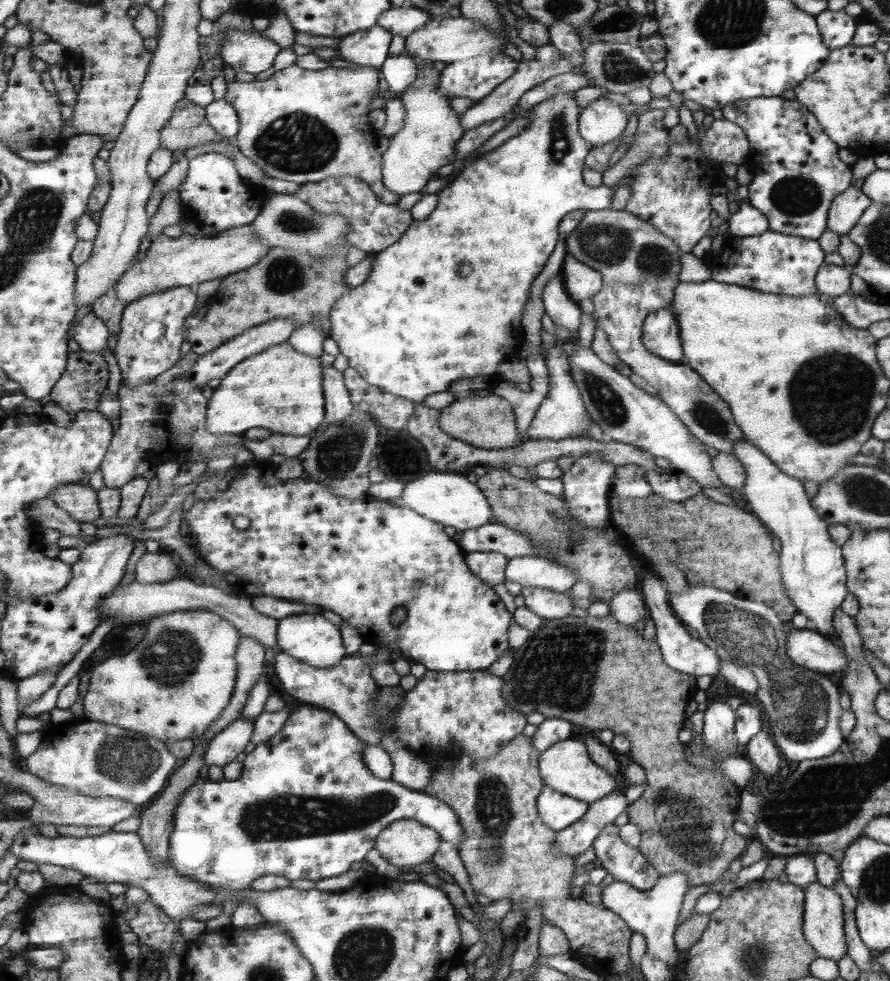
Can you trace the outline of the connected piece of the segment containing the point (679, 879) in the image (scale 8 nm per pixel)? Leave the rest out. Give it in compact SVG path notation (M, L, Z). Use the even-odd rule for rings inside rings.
M672 872L667 876L658 877L657 883L650 890L644 892L637 891L631 885L618 880L602 888L602 906L622 917L631 932L637 932L643 936L646 942L644 954L664 963L681 955L681 953L676 953L673 935L681 902L687 892L685 877L680 872Z

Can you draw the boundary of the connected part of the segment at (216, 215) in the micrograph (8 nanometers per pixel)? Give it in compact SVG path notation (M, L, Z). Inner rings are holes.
M206 152L189 160L185 180L178 191L185 214L200 224L213 227L215 232L249 224L261 211L267 193L263 187L257 188L242 179L234 162L216 152Z

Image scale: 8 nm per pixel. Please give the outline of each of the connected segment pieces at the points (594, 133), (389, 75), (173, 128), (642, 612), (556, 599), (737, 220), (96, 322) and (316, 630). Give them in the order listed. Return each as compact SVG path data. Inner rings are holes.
M602 97L595 99L578 114L578 135L595 148L611 143L626 133L630 123L618 104Z
M407 54L387 55L380 68L383 80L387 83L387 90L392 93L405 91L417 77L416 64Z
M185 97L178 100L171 118L161 128L159 146L173 152L210 142L227 142L236 146L233 139L221 136L210 127L206 120L205 108L193 104Z
M635 589L618 592L613 599L608 600L607 604L610 615L619 624L633 627L637 622L649 617L642 596Z
M523 586L520 594L524 598L524 607L543 620L565 618L573 610L572 601L565 593Z
M740 202L738 209L730 214L727 222L727 236L748 237L757 236L769 227L769 221L749 203Z
M91 311L76 324L73 339L87 353L102 353L111 334L106 321Z
M301 613L277 619L274 636L278 650L314 668L331 668L339 663L341 658L347 657L339 638L339 630L319 613Z

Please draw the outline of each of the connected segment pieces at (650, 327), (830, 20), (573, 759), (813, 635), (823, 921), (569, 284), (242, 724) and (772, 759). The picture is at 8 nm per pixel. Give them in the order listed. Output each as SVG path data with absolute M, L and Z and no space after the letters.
M671 306L647 314L641 328L641 345L647 352L669 362L684 358L678 321L671 313Z
M822 10L814 16L822 40L831 51L850 44L856 29L852 16L841 11Z
M581 738L565 739L551 744L539 756L538 770L543 786L574 800L581 800L588 805L605 798L617 788L615 778L611 778L607 774L607 770L599 768L599 766L595 765L595 762L590 760L589 753Z
M810 627L791 628L786 636L786 657L793 663L815 672L844 671L846 656L836 638L826 638Z
M817 882L809 884L805 889L805 910L802 914L802 932L808 943L821 958L839 960L846 955L846 939L843 936L842 900L832 888L827 888Z
M567 254L563 259L561 280L567 296L576 303L585 299L591 300L602 286L599 273Z
M238 718L222 728L209 741L204 755L206 765L223 769L228 763L234 762L249 742L252 726L253 722L250 720Z
M764 730L754 734L747 746L746 759L751 762L755 772L762 774L766 779L778 774L781 756L773 739Z

